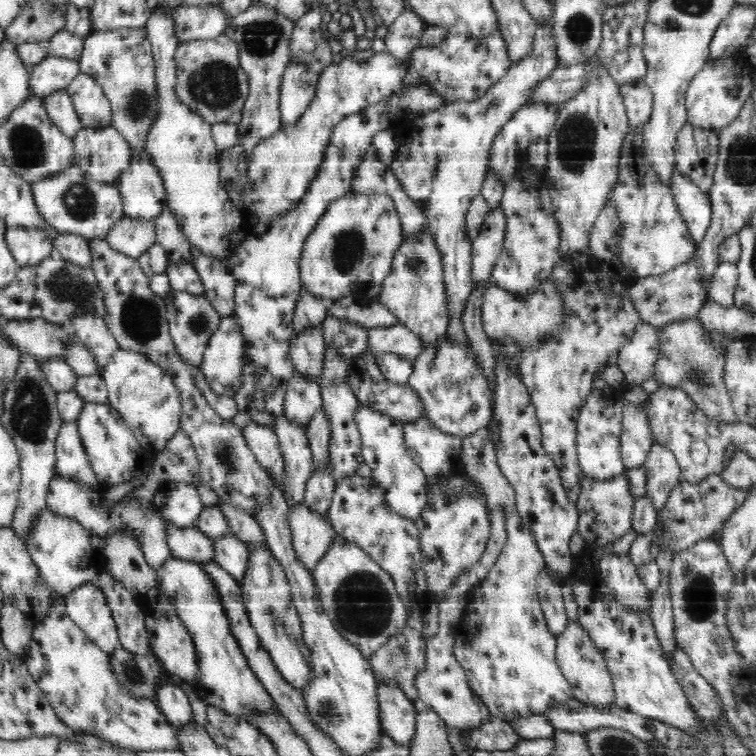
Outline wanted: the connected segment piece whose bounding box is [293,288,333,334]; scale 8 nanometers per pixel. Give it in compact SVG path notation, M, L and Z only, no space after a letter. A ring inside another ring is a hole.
M303 288L296 308L294 308L293 329L295 332L306 332L308 328L320 326L325 321L325 315L333 302L328 298L310 297L309 292Z

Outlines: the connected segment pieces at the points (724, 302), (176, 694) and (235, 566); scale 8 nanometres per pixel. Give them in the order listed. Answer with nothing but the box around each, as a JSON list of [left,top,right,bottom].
[[708,260,739,309],[155,682,199,730],[213,534,249,581]]

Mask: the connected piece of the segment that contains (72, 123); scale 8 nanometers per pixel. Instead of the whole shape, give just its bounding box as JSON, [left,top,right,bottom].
[43,89,83,139]

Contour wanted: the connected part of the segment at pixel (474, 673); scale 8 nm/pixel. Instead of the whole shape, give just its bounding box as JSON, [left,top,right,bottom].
[453,506,573,722]

